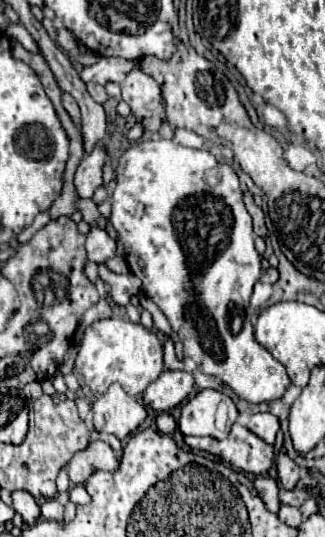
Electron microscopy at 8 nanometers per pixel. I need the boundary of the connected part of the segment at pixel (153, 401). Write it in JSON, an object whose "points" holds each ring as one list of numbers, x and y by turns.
{"points":[[164,370,144,392,144,404,154,410,172,410,194,388,192,374,184,370]]}

